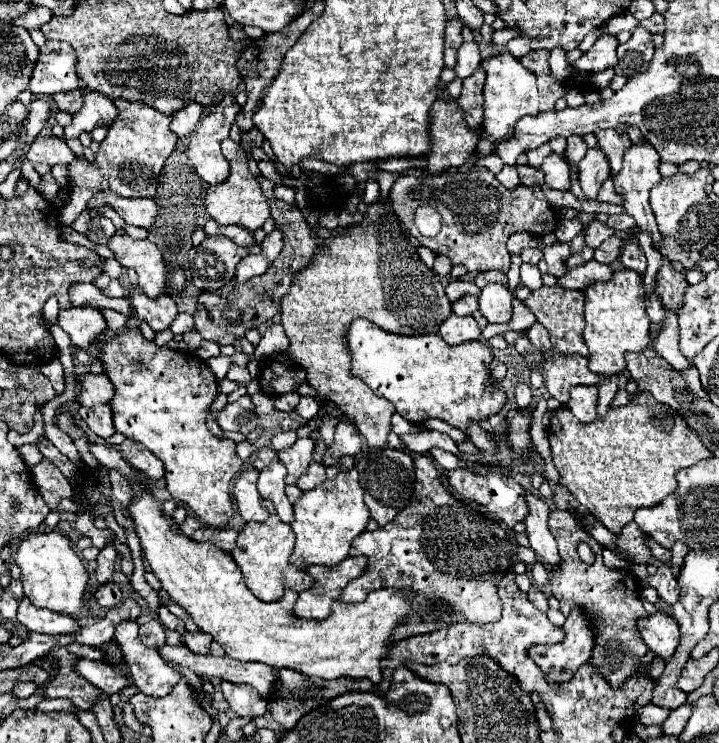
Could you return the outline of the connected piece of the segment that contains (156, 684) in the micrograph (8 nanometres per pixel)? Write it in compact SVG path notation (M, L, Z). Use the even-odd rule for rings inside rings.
M136 621L119 623L119 627L115 627L113 641L123 647L131 679L141 693L163 697L173 689L175 681L179 681L179 673L161 659L157 649L149 649L141 643Z

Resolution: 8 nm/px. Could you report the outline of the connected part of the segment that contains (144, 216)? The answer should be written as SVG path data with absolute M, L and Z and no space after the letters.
M115 193L93 195L87 203L87 209L99 209L99 207L111 207L125 219L125 223L145 229L151 227L157 215L157 205L153 199L127 199Z

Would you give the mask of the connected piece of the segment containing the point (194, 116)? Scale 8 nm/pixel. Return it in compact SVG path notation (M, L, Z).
M187 103L187 107L175 111L173 121L171 121L171 131L177 133L179 137L189 135L189 131L199 123L201 119L201 111L203 107L199 107L199 103Z

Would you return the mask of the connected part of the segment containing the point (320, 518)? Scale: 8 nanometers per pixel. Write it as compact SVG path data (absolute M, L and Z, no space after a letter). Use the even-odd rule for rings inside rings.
M349 469L349 471L341 471L335 479L325 479L323 485L311 489L311 491L305 491L303 497L293 505L293 521L291 521L291 527L295 531L295 549L289 557L289 563L295 565L297 569L307 569L309 565L337 565L341 563L347 553L349 553L349 547L351 547L351 541L365 531L365 525L369 521L369 509L363 501L363 489L359 485L359 475L355 469Z

